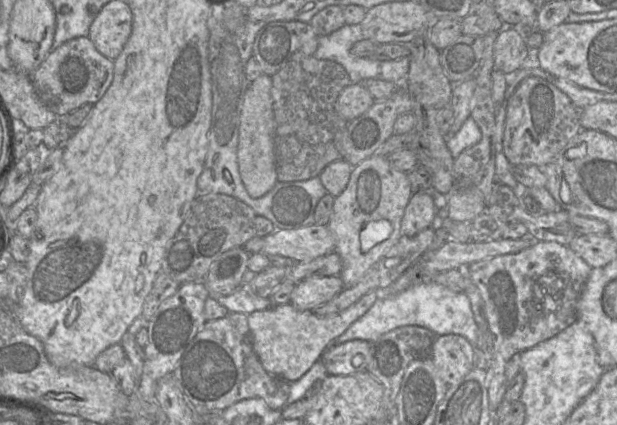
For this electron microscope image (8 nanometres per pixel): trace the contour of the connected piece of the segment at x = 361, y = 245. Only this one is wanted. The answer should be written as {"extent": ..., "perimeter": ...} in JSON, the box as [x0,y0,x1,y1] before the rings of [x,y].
{"extent":[328,154,413,287],"perimeter":[[[374,154],[353,167],[345,190],[334,199],[333,212],[328,228],[335,238],[335,250],[342,260],[341,277],[345,287],[358,283],[366,272],[380,260],[401,237],[401,222],[406,206],[413,195],[407,173],[394,169],[387,157]]]}

